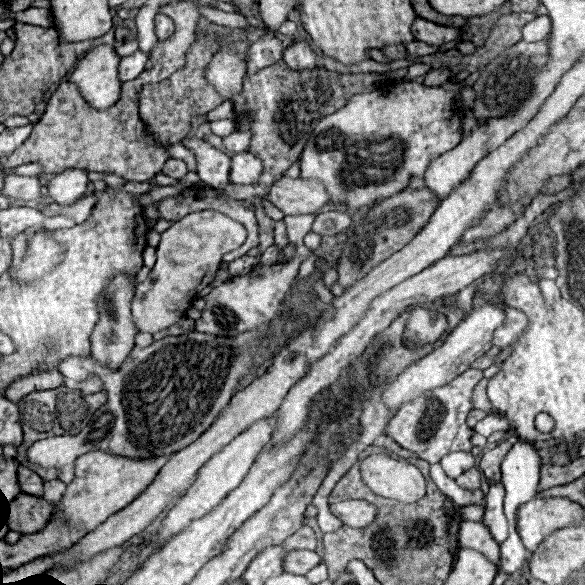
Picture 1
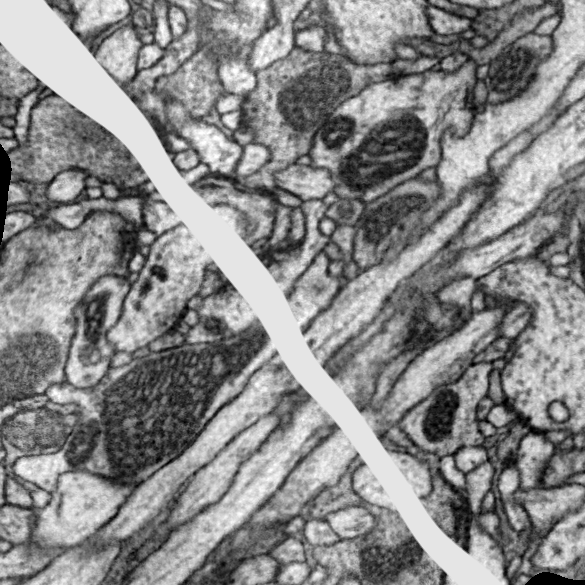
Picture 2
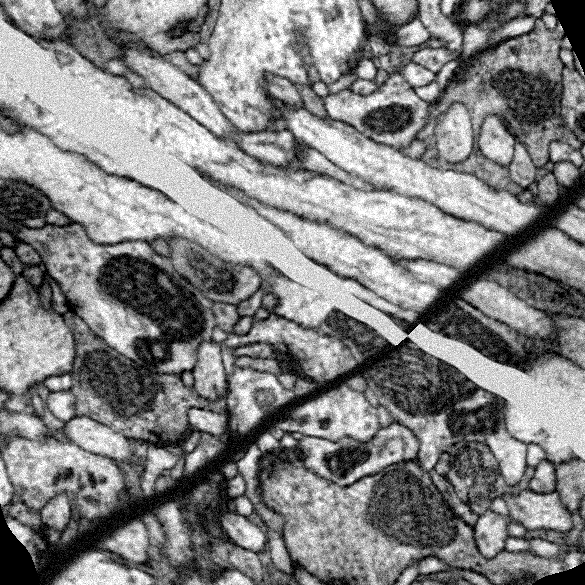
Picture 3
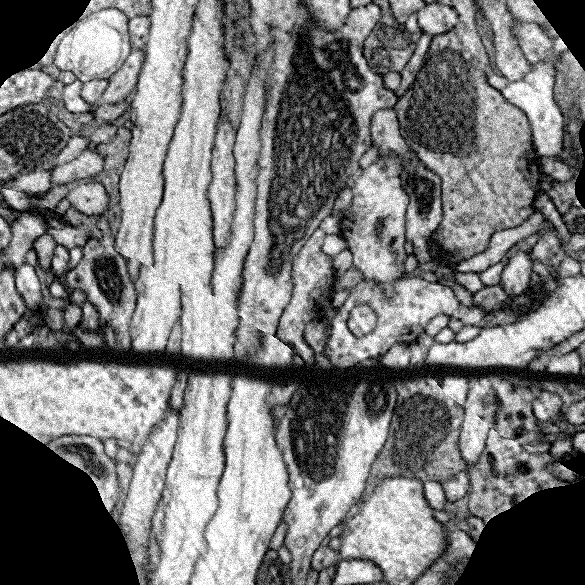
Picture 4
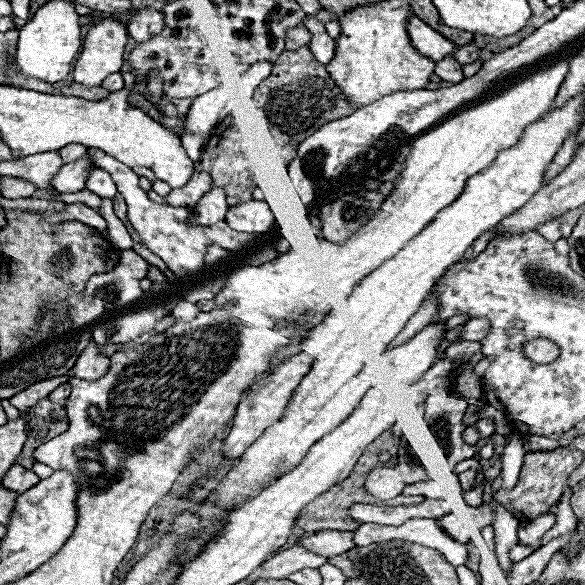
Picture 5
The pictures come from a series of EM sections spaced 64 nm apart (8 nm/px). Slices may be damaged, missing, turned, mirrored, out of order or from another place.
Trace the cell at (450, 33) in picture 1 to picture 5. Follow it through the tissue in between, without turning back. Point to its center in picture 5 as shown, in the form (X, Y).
(426, 41)

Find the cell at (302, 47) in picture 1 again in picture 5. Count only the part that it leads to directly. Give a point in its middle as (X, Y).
(299, 37)

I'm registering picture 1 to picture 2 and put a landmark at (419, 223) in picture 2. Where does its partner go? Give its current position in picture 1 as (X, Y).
(402, 237)

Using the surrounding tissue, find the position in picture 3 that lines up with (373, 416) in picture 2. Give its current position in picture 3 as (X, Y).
(409, 183)

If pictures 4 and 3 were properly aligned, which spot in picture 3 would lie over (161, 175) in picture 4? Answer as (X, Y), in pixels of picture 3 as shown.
(470, 216)

